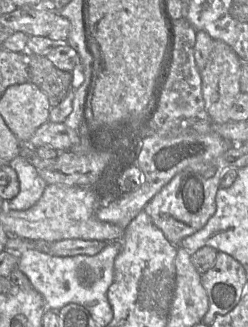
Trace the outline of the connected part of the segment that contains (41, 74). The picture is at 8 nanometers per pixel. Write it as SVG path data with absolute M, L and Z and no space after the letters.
M28 52L24 54L30 82L47 96L50 108L56 107L72 86L71 72L58 69L46 56Z

